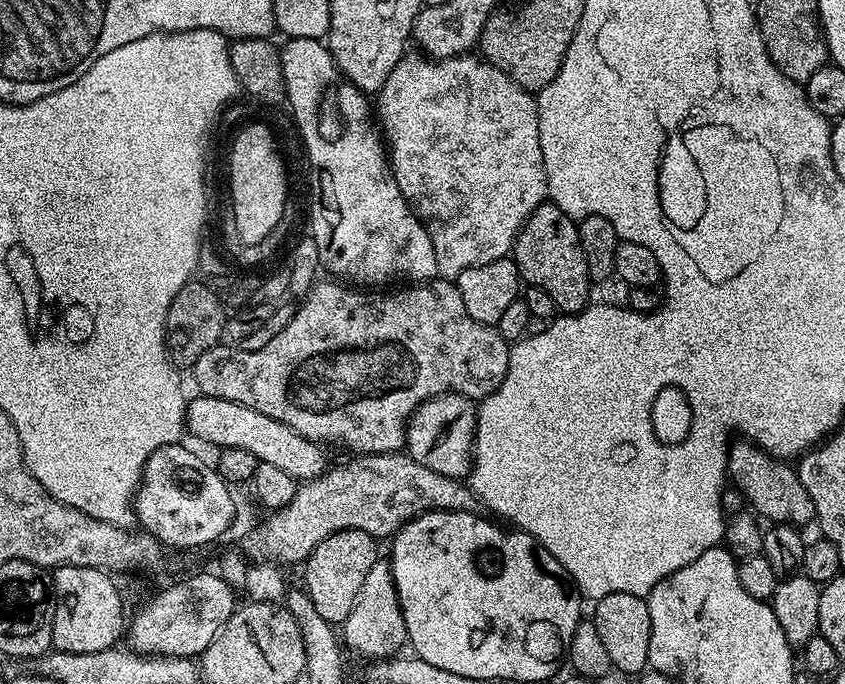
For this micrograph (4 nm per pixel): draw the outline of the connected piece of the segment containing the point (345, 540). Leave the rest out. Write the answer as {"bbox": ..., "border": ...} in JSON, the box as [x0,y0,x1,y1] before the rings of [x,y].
{"bbox":[302,530,378,626],"border":[[[338,530],[330,534],[330,538],[322,538],[318,546],[304,561],[304,581],[302,587],[308,593],[310,602],[318,609],[318,614],[326,618],[326,622],[333,626],[343,625],[354,606],[354,598],[358,598],[358,590],[362,590],[362,581],[370,566],[374,566],[378,559],[376,553],[377,537],[366,534],[362,530]]]}

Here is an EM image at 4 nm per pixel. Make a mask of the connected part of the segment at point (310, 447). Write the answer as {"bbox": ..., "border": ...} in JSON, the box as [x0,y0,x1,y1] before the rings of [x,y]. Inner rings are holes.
{"bbox":[186,394,330,482],"border":[[[199,394],[193,397],[186,404],[187,431],[208,444],[216,444],[217,449],[238,446],[241,450],[250,450],[259,463],[279,466],[297,482],[321,476],[329,467],[330,461],[324,457],[325,451],[319,445],[302,438],[302,434],[278,422],[278,418],[258,414],[258,410],[250,410],[250,406],[242,406],[238,402],[226,402],[226,398],[210,398]]]}

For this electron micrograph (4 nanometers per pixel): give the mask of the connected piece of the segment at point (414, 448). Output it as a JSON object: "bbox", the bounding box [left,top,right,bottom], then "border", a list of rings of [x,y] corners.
{"bbox":[404,392,477,480],"border":[[[457,392],[438,394],[422,402],[408,419],[404,434],[404,448],[414,462],[430,466],[446,478],[464,480],[471,473],[474,463],[474,445],[476,442],[477,405],[469,398]]]}

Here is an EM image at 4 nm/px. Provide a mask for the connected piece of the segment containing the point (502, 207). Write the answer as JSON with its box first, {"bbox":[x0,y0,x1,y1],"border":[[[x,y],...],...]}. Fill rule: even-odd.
{"bbox":[374,54,548,278],"border":[[[405,54],[398,66],[390,70],[390,78],[375,93],[374,112],[390,153],[398,190],[402,190],[408,205],[428,229],[437,273],[455,278],[470,266],[505,259],[528,215],[545,203],[548,179],[540,145],[536,96],[479,55],[451,56],[445,60],[415,55]]]}

